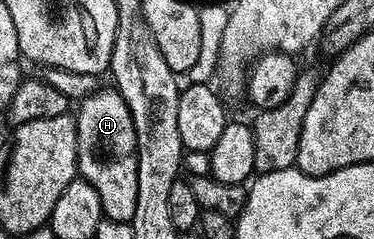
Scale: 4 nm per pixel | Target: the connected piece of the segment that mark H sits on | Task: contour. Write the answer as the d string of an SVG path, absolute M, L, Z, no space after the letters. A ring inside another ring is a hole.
M100 88L95 93L83 99L75 107L74 117L76 120L76 131L78 132L78 164L76 165L79 177L84 178L94 188L94 192L98 192L98 200L104 209L105 218L113 218L114 220L122 220L123 222L131 222L134 216L134 207L138 201L138 140L134 132L134 120L130 116L130 108L126 106L126 100L122 100L122 96L114 88Z

